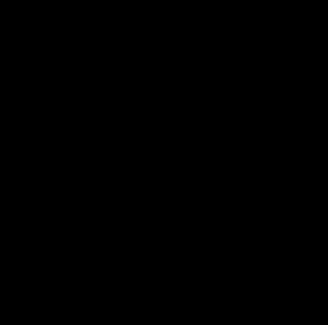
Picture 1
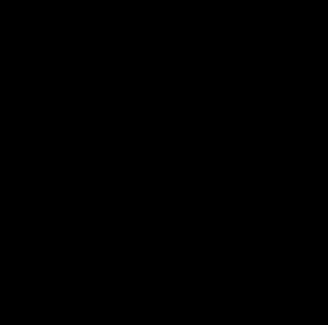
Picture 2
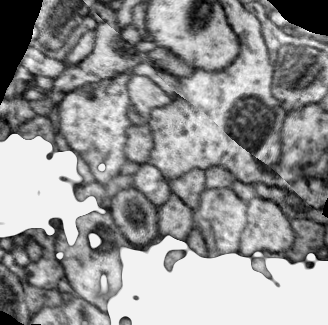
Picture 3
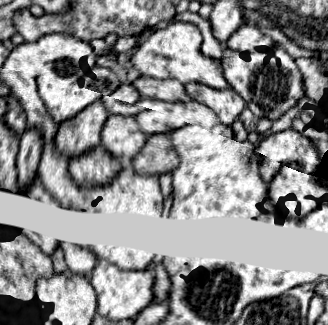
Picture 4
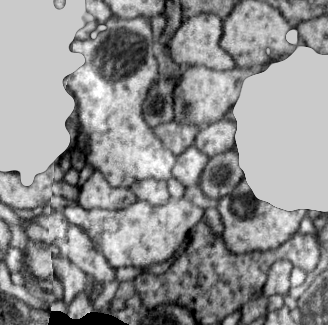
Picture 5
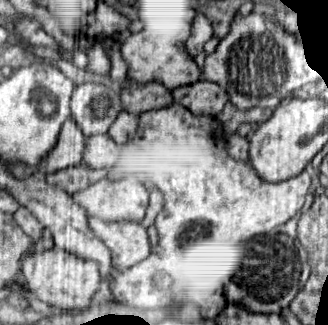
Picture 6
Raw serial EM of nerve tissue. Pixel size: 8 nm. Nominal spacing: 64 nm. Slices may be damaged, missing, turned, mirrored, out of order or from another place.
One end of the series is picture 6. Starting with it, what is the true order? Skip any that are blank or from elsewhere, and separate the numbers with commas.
6, 4, 3, 5

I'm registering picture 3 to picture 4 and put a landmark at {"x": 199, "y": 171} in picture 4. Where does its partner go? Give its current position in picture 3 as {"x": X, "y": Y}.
{"x": 207, "y": 154}

